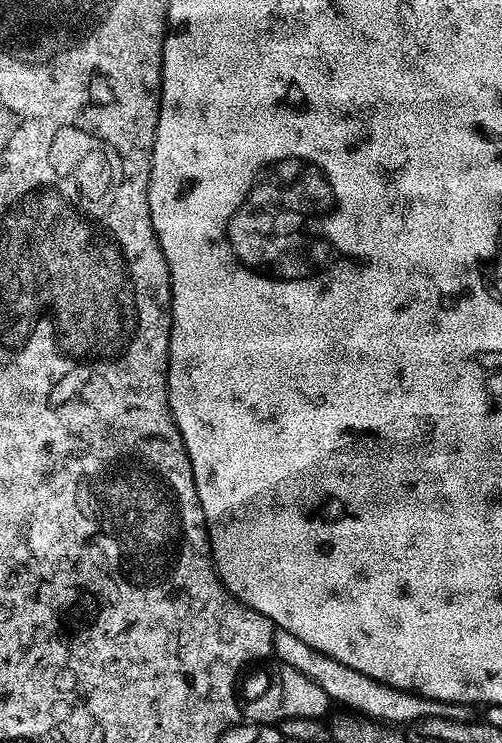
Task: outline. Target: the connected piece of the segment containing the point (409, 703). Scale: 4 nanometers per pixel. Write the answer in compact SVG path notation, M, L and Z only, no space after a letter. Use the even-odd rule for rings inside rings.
M277 628L272 643L272 656L280 664L294 666L298 674L306 674L310 682L318 682L322 690L326 690L329 701L340 703L369 720L383 722L389 726L407 726L422 718L450 718L450 722L473 723L477 719L477 709L470 704L455 704L441 700L428 700L417 692L404 692L401 688L391 688L374 678L366 678L366 674L358 674L351 666L342 666L334 658L314 650L314 646L306 646L302 638L290 634L290 630ZM401 724L401 725L400 725Z

